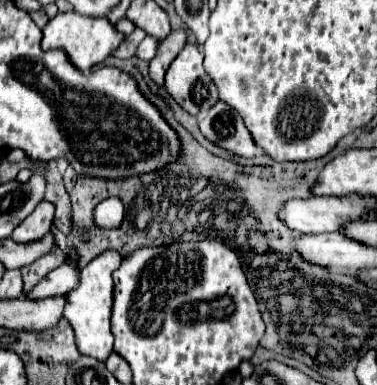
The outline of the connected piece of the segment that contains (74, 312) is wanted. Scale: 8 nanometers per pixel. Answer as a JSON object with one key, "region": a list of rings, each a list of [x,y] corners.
{"region":[[[104,251],[96,259],[92,259],[80,273],[80,285],[68,293],[68,303],[64,309],[64,317],[72,323],[76,333],[76,345],[82,355],[96,357],[98,361],[106,361],[114,343],[112,343],[112,271],[116,271],[122,263],[122,255],[118,251]]]}

